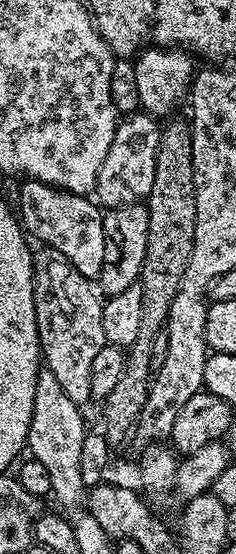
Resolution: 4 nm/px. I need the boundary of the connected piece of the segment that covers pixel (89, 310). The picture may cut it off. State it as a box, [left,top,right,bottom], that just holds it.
[33,249,107,405]

